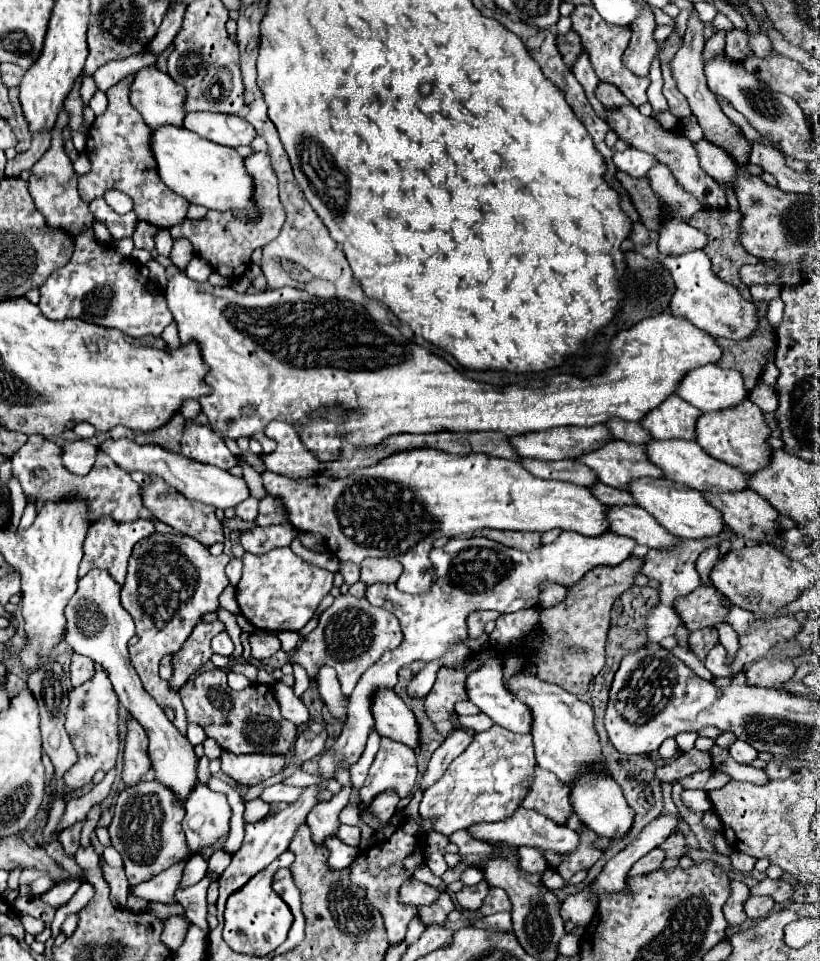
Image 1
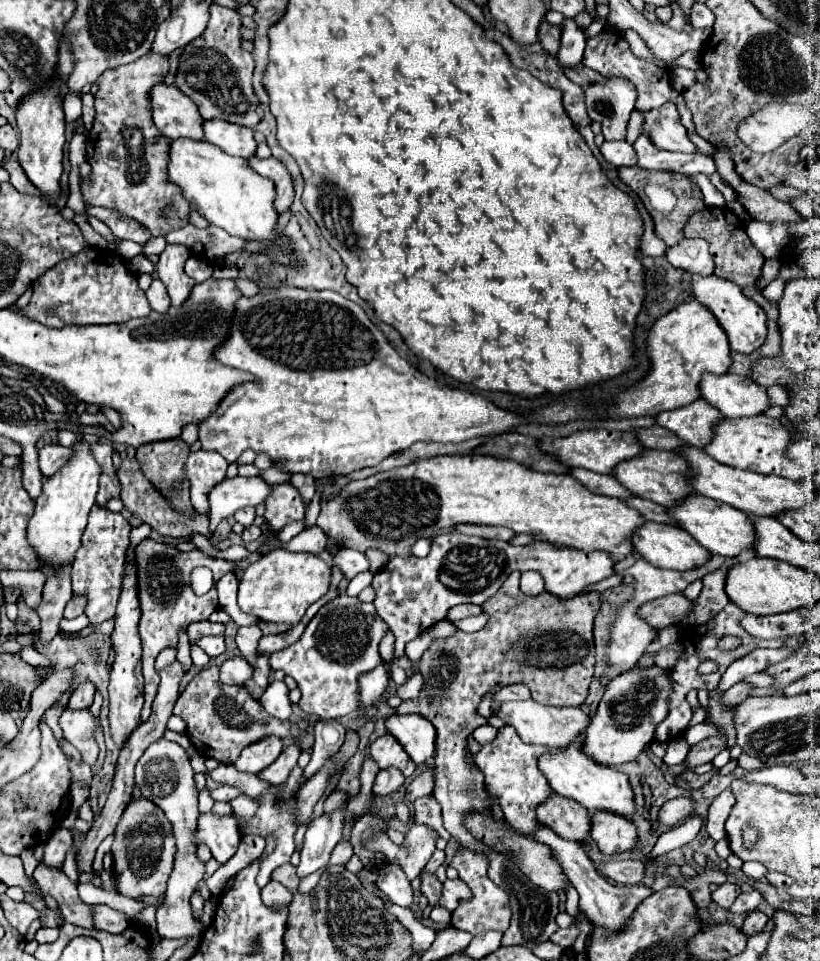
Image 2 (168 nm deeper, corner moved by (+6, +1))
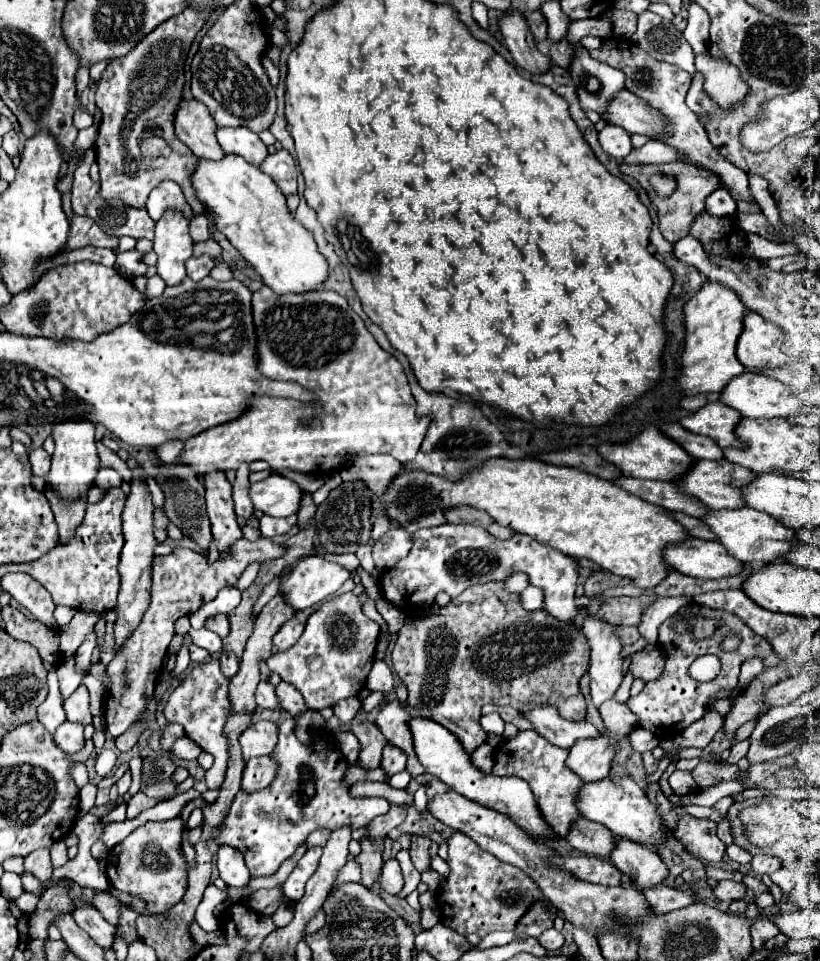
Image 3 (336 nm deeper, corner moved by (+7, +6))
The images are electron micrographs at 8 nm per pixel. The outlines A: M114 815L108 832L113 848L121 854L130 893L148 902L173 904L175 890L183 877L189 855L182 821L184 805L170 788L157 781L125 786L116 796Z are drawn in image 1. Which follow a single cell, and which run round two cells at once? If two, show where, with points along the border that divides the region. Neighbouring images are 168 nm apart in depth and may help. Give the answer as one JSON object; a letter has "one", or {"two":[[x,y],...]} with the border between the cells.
{"A":{"two":[[185,861],[179,861],[162,869],[148,880],[130,887]]}}

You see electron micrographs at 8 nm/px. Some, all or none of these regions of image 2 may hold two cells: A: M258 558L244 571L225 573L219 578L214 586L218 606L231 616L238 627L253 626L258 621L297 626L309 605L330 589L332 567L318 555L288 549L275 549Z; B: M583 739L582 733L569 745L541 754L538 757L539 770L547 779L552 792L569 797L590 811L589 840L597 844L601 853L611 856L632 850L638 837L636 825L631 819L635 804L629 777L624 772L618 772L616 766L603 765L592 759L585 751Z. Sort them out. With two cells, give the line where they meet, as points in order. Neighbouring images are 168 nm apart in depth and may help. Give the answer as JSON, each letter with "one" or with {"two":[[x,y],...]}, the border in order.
{"A":{"two":[[239,573],[237,586],[238,607],[258,620]]},"B":{"two":[[590,812],[596,809],[612,810],[630,819]]}}

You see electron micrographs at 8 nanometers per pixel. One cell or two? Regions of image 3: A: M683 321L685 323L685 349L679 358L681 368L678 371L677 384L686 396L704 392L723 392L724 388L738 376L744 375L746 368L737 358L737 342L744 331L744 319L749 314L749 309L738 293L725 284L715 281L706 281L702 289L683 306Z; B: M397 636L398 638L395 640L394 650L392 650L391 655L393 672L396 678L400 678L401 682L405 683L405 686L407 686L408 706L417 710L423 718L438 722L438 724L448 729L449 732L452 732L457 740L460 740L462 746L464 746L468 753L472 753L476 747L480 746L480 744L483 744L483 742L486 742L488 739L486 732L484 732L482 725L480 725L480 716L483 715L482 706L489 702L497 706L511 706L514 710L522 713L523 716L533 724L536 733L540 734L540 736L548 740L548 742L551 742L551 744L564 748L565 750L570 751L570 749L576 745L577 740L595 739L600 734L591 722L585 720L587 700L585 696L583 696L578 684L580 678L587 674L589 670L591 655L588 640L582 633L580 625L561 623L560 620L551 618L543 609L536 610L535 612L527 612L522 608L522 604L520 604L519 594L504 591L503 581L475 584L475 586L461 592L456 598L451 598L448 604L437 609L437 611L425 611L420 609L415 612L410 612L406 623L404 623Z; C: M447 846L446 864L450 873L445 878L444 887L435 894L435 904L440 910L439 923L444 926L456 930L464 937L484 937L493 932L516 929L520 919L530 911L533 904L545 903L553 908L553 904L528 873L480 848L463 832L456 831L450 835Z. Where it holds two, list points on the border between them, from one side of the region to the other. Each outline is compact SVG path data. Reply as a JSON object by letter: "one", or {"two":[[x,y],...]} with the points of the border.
{"A":"one","B":{"two":[[522,713],[537,704],[548,704],[565,719],[584,719]]},"C":"one"}

